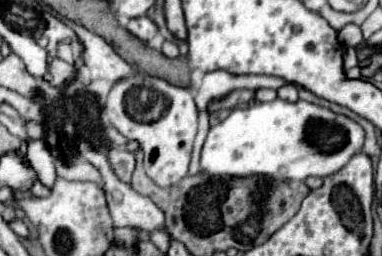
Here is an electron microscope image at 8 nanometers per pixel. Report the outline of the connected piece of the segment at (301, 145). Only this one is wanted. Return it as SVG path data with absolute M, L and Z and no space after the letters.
M274 99L270 103L254 103L248 109L236 107L224 121L212 125L200 153L200 173L208 177L264 175L268 179L278 181L304 181L308 177L328 177L340 171L350 161L350 157L362 149L362 145L364 129L356 121L308 101L288 103L282 99Z

